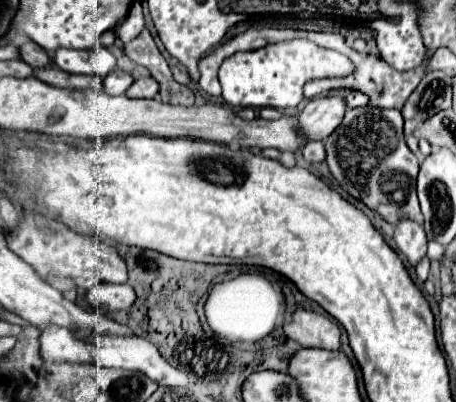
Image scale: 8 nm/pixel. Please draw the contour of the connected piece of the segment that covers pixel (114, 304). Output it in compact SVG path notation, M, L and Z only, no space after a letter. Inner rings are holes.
M97 283L93 289L89 289L87 301L105 313L121 311L121 309L129 309L135 303L135 291L127 283L125 285Z

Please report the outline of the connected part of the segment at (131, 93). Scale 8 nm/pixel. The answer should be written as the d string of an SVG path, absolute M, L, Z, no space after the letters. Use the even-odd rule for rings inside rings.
M141 77L137 79L129 89L127 89L127 97L157 97L159 93L159 83L153 77Z

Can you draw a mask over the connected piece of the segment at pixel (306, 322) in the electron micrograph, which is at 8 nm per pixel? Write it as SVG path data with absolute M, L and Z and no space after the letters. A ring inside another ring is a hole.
M295 309L293 319L283 325L289 339L295 339L301 347L319 347L337 351L341 347L341 329L335 321L315 311Z

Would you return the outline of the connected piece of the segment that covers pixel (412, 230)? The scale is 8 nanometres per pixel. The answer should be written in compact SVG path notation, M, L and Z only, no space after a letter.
M401 219L395 225L393 239L397 243L397 249L409 259L411 265L417 265L419 259L427 253L427 237L425 237L423 225L411 219Z

